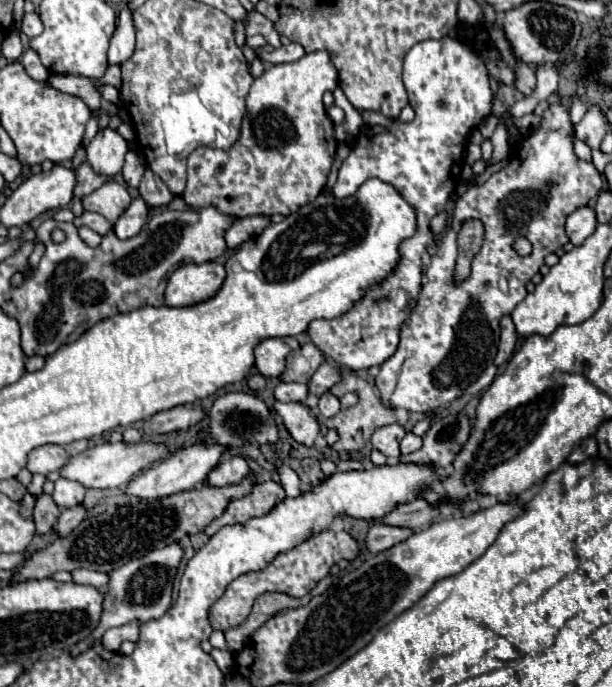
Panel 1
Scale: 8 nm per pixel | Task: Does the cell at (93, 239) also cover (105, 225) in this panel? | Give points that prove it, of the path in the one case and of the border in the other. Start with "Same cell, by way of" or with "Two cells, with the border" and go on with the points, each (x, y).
Two cells, with the border (78, 227), (89, 227), (90, 229), (92, 229), (92, 231), (96, 231), (96, 233), (99, 233), (102, 236)

